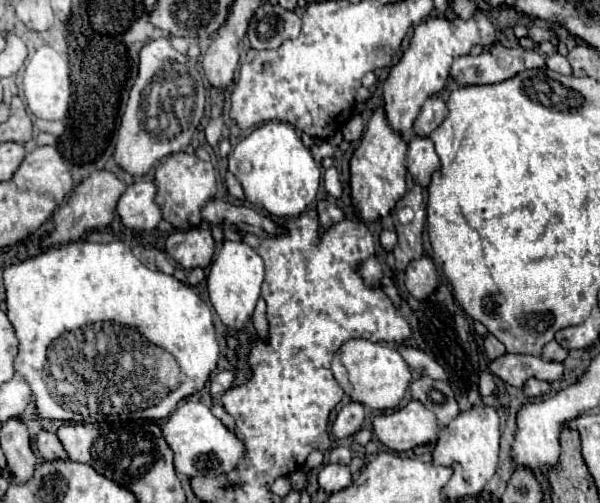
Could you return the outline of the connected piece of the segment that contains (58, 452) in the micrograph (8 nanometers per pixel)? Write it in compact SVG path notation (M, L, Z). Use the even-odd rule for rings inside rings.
M39 431L37 437L35 437L35 445L39 449L39 453L43 455L43 459L47 461L53 461L53 459L63 459L67 457L61 441L57 439L55 433L49 433L49 431Z

